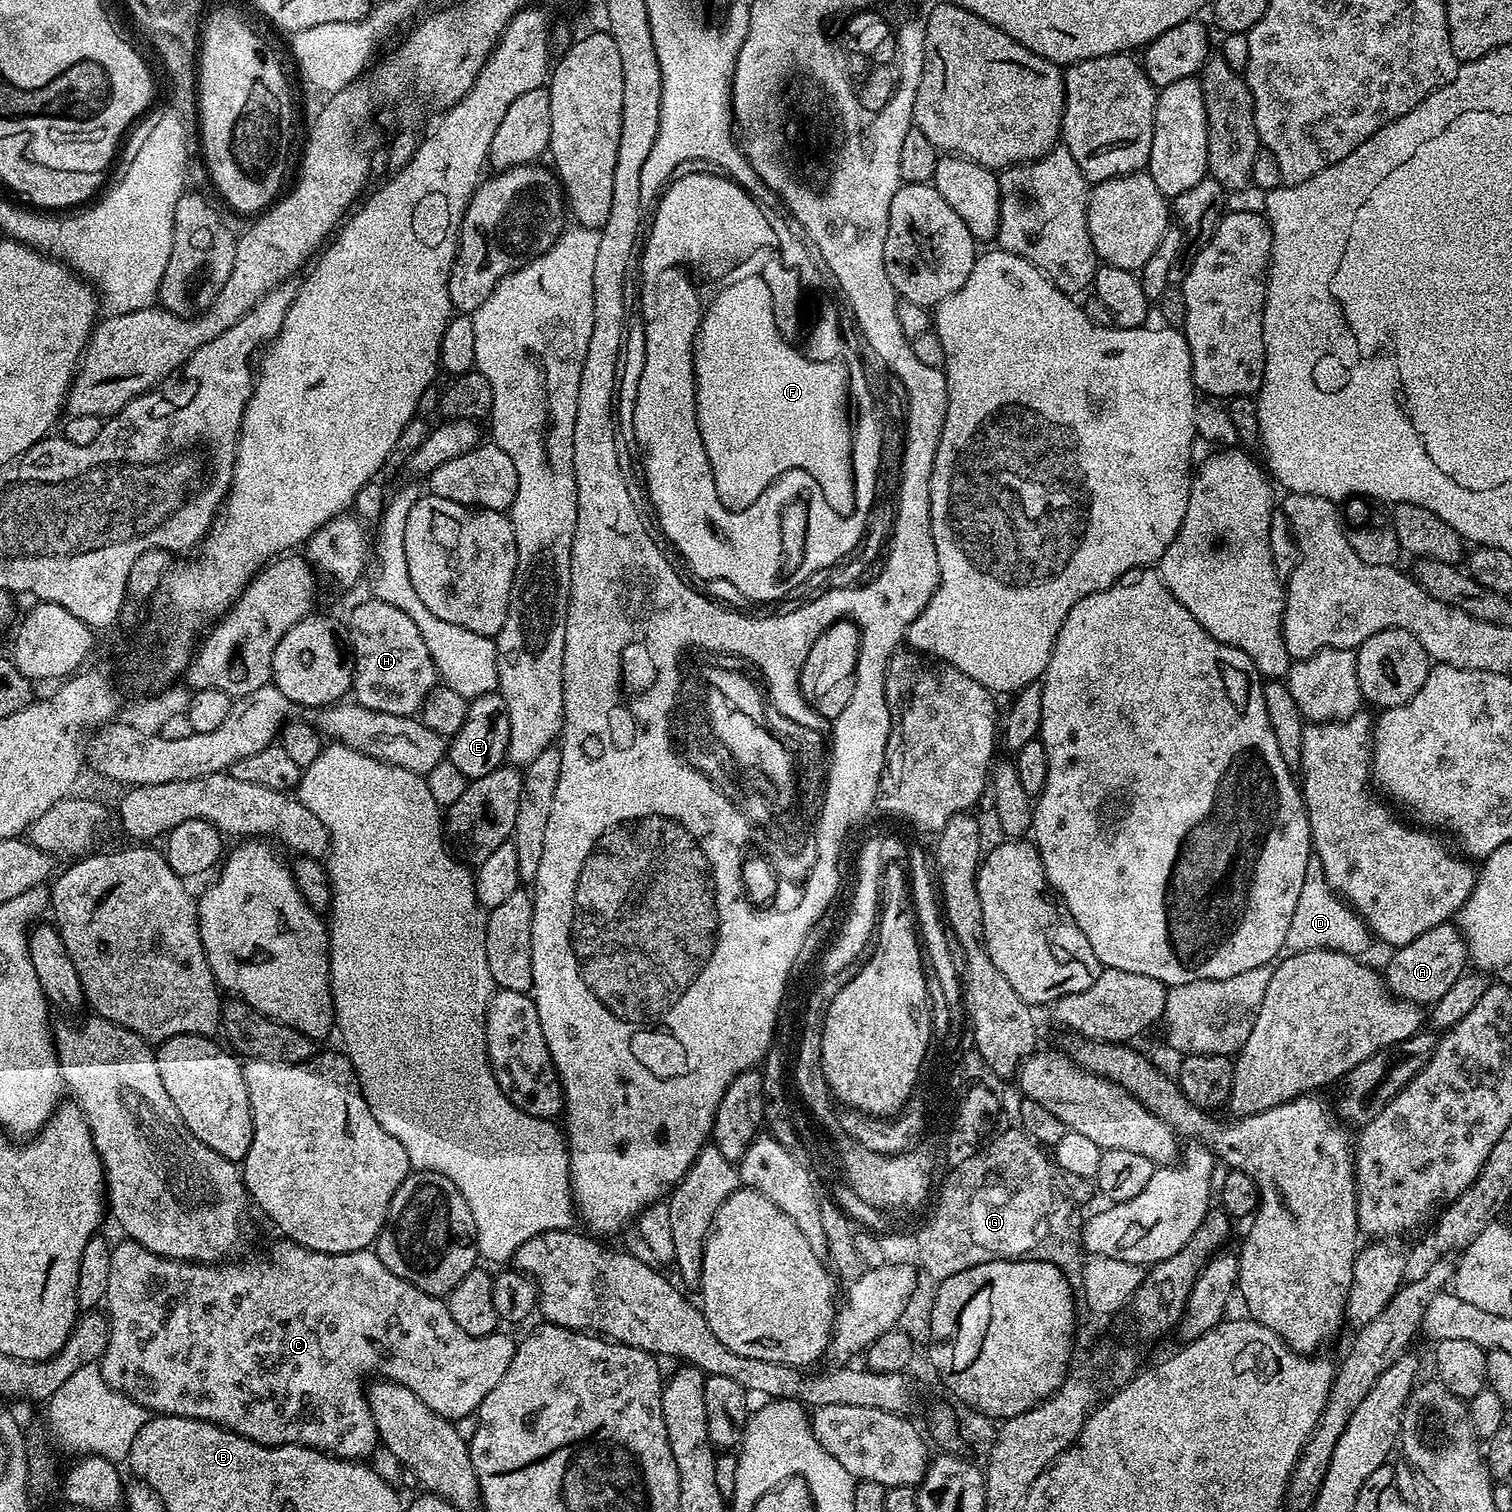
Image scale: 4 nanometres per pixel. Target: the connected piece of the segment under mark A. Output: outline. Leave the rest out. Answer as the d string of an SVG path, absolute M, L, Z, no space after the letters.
M1449 922L1439 924L1430 930L1426 930L1418 938L1414 938L1414 942L1410 942L1406 946L1395 949L1391 953L1392 961L1388 964L1388 969L1383 969L1382 975L1384 983L1388 985L1389 992L1396 997L1397 1000L1406 1000L1410 1004L1417 1006L1433 1006L1439 1002L1444 994L1463 976L1470 964L1468 955L1468 943L1464 937L1460 935L1460 929L1455 923Z

